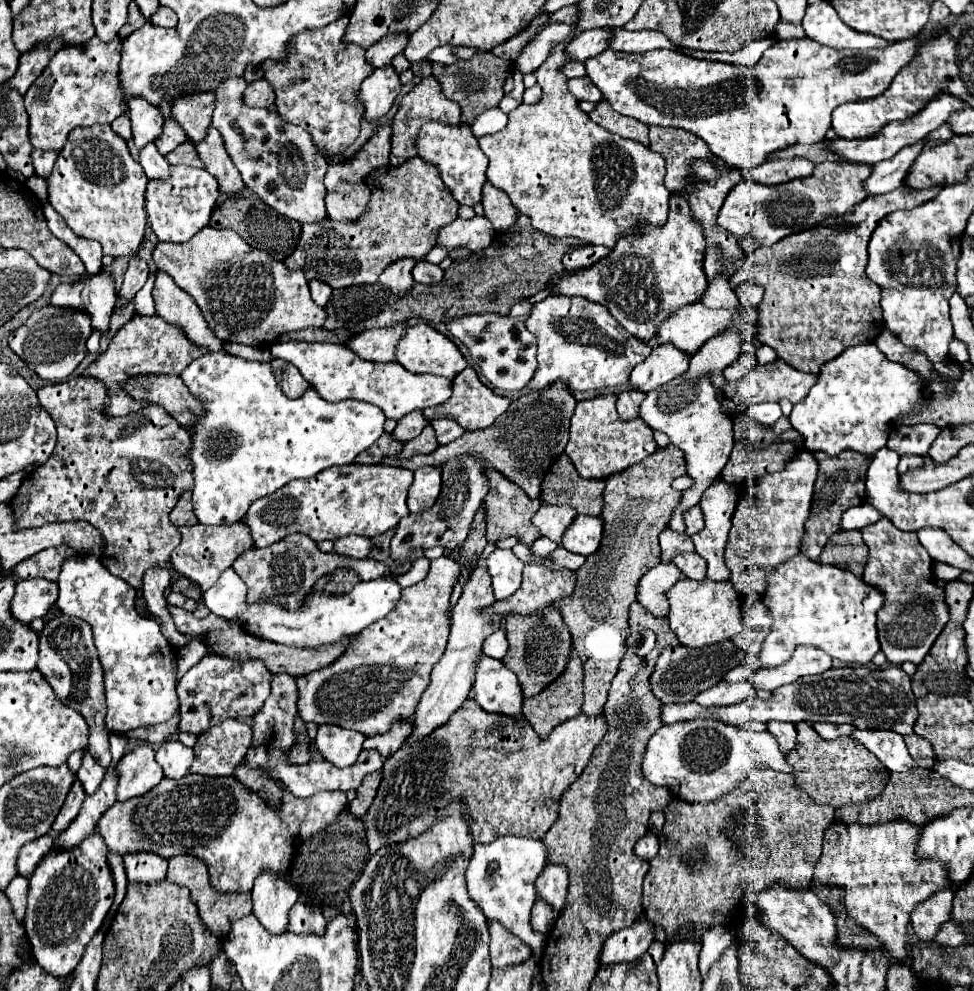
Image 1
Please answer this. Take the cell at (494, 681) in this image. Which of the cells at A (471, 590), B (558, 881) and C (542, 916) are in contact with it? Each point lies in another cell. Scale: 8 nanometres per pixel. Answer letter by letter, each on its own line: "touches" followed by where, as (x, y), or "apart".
A: touches (473, 674)
B: apart
C: apart

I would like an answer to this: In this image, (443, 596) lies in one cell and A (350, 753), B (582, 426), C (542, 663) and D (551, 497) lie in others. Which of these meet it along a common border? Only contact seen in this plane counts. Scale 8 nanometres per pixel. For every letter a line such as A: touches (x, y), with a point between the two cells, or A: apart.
A: touches (345, 727)
B: apart
C: apart
D: apart

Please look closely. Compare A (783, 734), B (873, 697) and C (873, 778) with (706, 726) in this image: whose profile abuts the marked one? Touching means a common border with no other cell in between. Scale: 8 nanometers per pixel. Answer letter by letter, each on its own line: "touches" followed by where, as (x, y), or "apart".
A: touches (777, 742)
B: touches (705, 718)
C: touches (788, 763)

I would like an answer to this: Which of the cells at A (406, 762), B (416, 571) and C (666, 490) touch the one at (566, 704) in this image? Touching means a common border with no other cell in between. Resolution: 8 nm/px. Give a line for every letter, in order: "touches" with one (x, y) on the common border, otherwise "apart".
A: touches (552, 729)
B: apart
C: touches (582, 678)

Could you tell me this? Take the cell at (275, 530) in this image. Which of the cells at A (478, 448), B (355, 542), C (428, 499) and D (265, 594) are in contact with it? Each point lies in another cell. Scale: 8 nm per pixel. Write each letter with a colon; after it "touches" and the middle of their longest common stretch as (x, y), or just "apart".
A: touches (396, 466)
B: touches (352, 534)
C: touches (407, 492)
D: touches (285, 538)

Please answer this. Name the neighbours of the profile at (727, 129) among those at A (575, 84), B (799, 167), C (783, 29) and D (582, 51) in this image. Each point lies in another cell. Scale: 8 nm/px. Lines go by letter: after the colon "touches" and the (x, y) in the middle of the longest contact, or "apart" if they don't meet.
A: touches (595, 86)
B: touches (757, 166)
C: touches (790, 39)
D: touches (596, 55)

